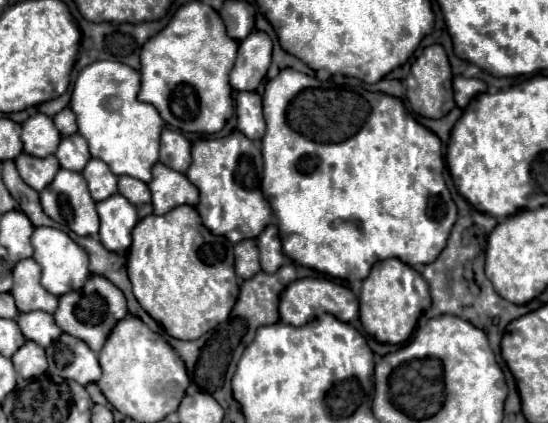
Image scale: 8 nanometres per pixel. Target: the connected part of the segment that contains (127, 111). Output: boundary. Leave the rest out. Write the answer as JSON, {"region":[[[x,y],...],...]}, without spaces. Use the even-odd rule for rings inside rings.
{"region":[[[94,61],[92,65],[84,67],[74,83],[70,109],[74,109],[78,121],[78,133],[88,141],[90,155],[102,159],[114,175],[130,175],[144,183],[152,179],[152,167],[158,163],[158,149],[160,149],[160,133],[164,127],[162,117],[150,103],[138,101],[140,89],[140,73],[128,65],[118,61]]]}

